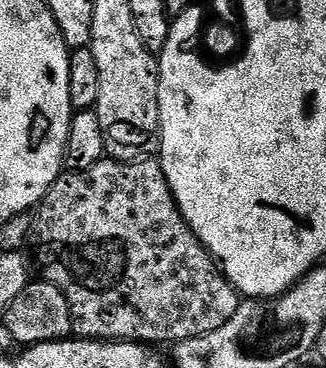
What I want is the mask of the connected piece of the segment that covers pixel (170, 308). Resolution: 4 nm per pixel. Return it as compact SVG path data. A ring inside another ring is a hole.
M106 157L100 163L91 165L91 169L86 171L65 171L51 185L51 189L36 208L35 214L37 214L37 232L33 235L33 255L37 258L38 269L41 270L40 278L61 290L61 295L69 302L72 330L80 338L136 341L146 345L161 345L157 343L174 345L184 339L197 338L211 333L212 330L219 329L221 325L234 317L239 302L237 290L230 285L229 279L221 270L217 260L198 241L197 234L192 227L185 224L184 214L177 208L177 202L171 193L160 162L118 163L116 159Z

